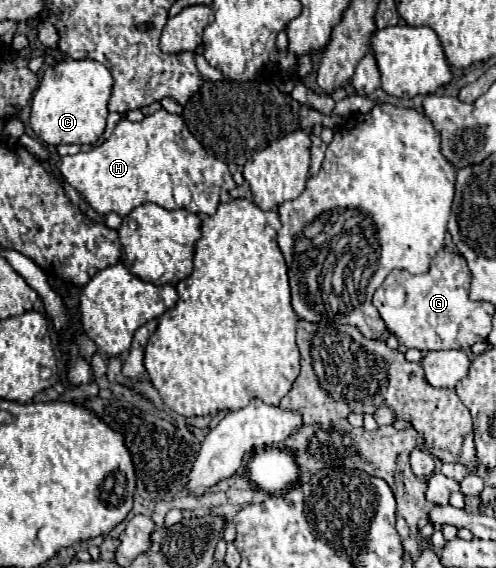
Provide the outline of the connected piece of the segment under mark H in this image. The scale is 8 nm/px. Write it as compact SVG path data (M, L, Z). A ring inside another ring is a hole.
M166 109L144 117L140 123L120 121L112 137L100 147L62 157L58 169L100 215L116 211L124 217L144 203L156 203L167 210L183 208L196 215L212 215L216 213L220 195L234 189L228 165L212 157L192 137L180 115L168 113Z

